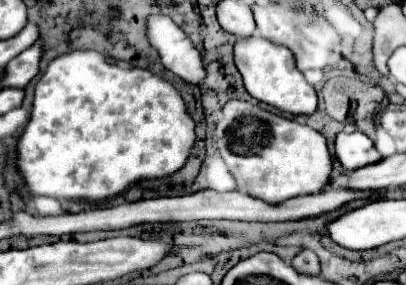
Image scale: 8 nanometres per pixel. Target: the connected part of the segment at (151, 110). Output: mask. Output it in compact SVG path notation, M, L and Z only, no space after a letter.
M74 51L54 59L40 77L32 117L18 141L16 163L32 195L48 195L58 201L102 201L120 195L130 183L166 177L184 167L194 139L194 121L172 83L146 69L132 65L122 67L118 61L112 63L98 51Z

